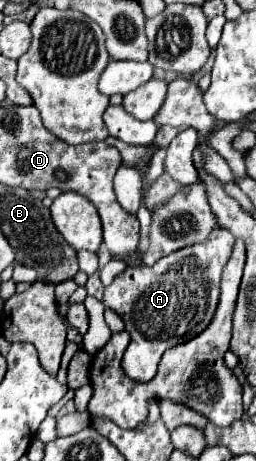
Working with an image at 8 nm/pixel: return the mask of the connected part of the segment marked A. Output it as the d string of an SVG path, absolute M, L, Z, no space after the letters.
M217 225L207 241L183 247L151 267L127 267L125 273L117 275L113 283L105 287L103 305L123 317L125 331L131 335L131 343L121 361L123 371L131 379L153 379L163 351L187 343L211 323L219 303L221 271L231 257L233 243L235 237Z

